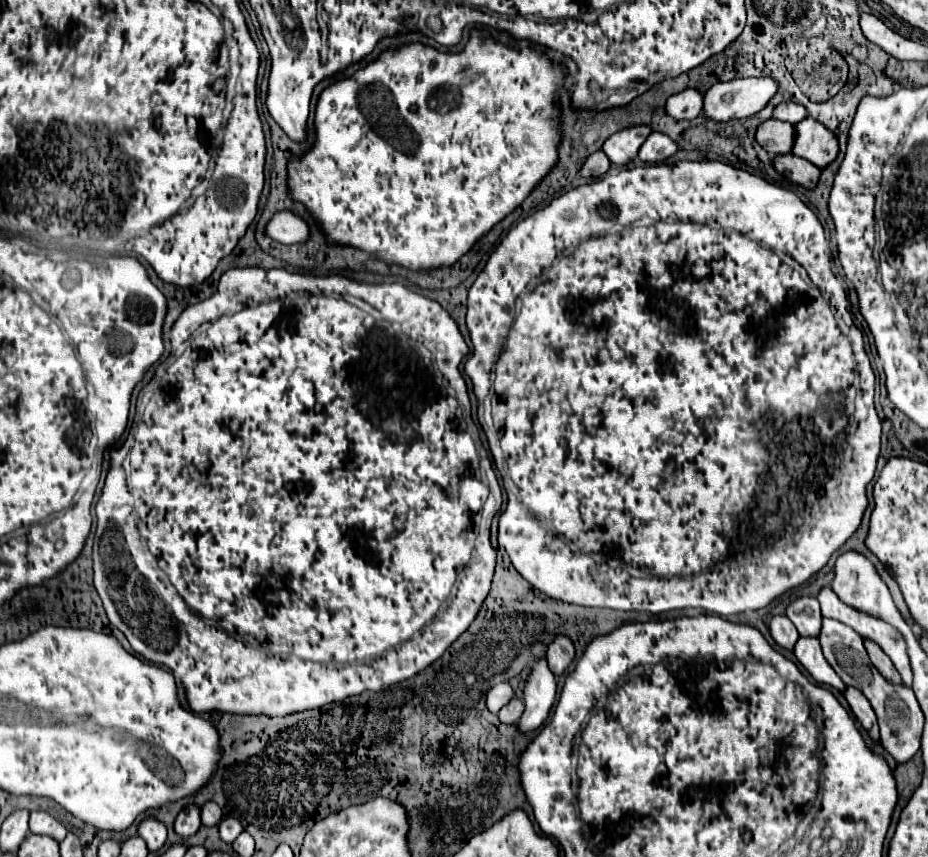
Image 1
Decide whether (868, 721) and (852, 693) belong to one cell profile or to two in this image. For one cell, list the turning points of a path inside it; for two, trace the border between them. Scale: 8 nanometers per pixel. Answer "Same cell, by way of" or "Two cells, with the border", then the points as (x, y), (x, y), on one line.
Same cell, by way of (857, 708)

